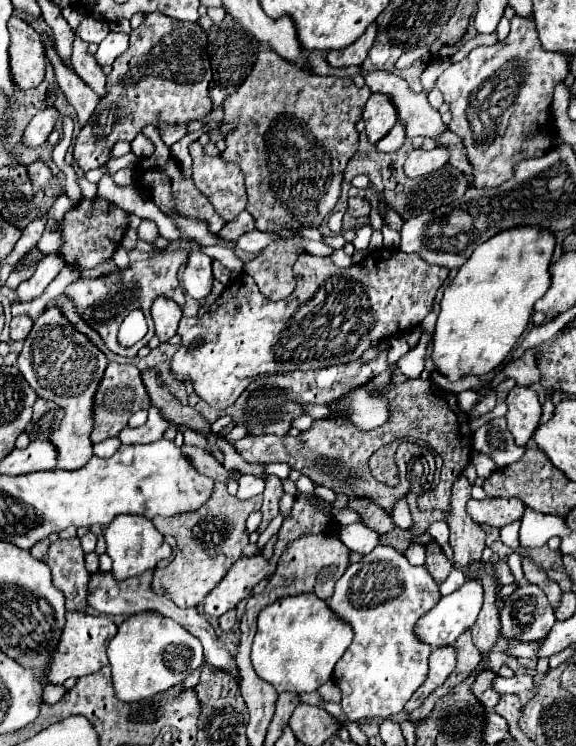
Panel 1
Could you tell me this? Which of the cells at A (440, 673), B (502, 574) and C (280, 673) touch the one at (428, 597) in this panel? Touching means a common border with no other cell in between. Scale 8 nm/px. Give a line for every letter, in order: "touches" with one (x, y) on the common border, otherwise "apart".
A: touches (422, 683)
B: apart
C: touches (352, 632)

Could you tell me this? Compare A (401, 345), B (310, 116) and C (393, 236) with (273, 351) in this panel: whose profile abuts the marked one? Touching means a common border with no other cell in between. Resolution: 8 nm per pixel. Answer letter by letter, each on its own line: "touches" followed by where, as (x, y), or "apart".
A: touches (395, 334)
B: touches (262, 292)
C: touches (392, 248)

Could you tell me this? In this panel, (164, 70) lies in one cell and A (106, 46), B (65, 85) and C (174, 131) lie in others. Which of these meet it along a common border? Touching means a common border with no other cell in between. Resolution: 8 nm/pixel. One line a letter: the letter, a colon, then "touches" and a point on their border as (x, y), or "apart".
A: touches (124, 51)
B: touches (92, 112)
C: touches (171, 123)

